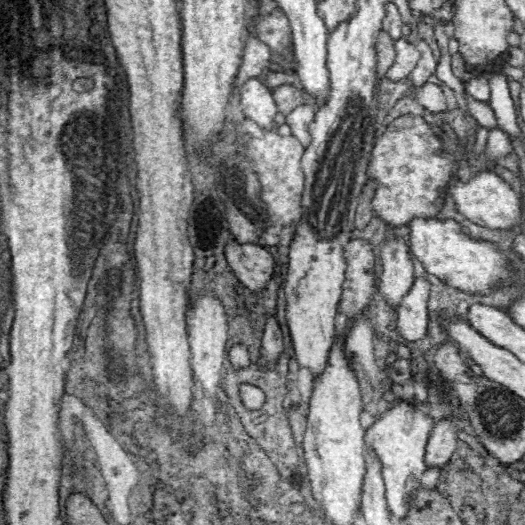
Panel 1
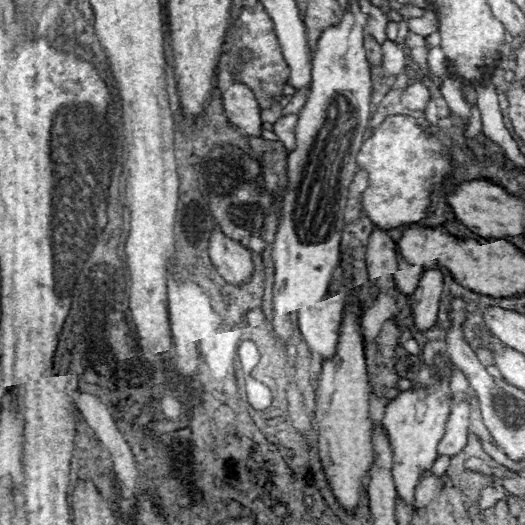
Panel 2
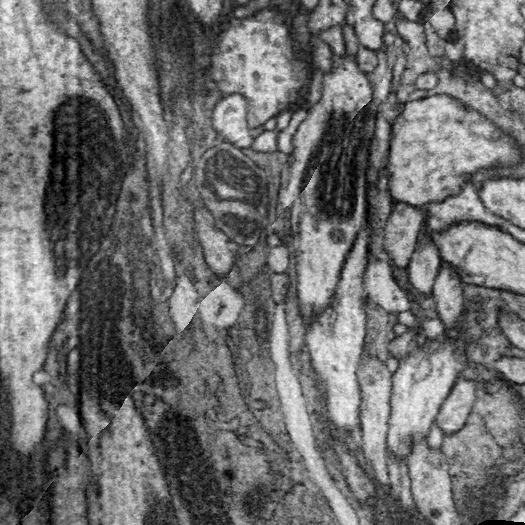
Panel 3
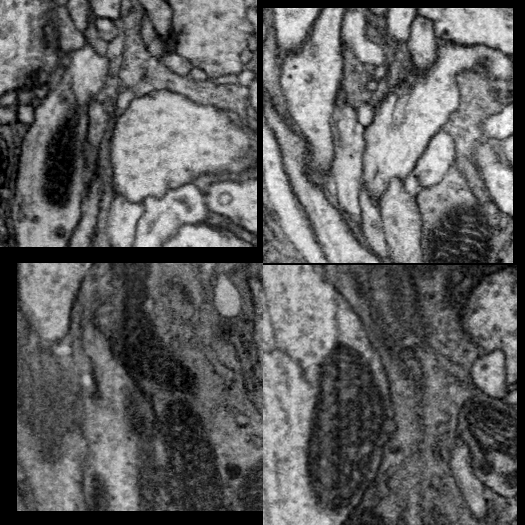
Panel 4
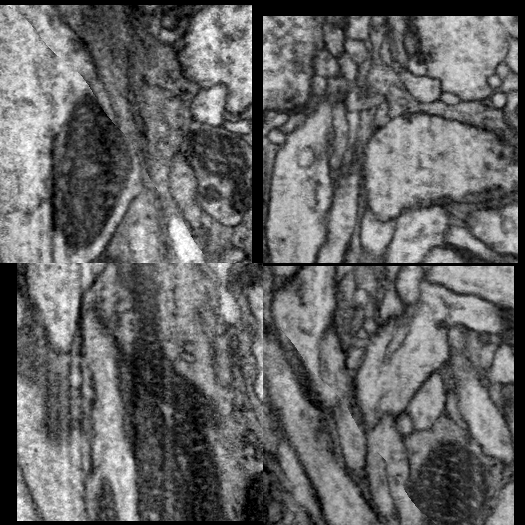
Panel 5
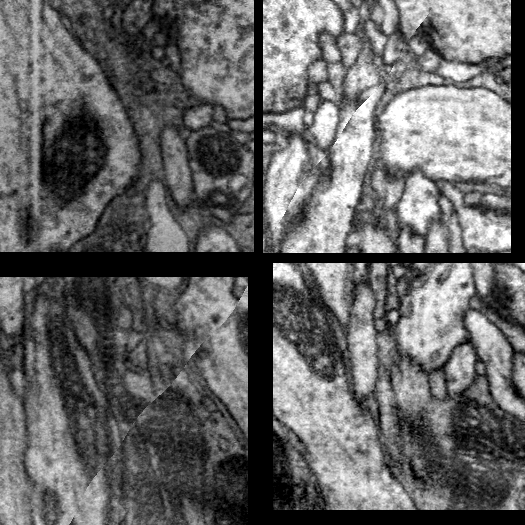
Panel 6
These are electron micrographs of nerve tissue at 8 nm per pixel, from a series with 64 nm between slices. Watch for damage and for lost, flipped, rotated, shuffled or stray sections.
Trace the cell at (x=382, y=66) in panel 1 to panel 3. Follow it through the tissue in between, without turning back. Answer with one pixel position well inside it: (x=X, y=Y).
(x=368, y=60)

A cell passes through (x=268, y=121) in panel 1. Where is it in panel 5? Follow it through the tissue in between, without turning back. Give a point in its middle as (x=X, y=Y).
(x=208, y=108)

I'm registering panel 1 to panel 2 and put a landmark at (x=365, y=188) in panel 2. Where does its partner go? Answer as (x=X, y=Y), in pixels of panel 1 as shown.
(x=377, y=185)

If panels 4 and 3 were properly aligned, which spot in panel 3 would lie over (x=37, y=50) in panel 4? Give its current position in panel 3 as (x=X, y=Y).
(x=295, y=78)

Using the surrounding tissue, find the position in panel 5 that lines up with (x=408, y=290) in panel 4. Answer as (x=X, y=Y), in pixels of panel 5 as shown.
(x=134, y=20)

